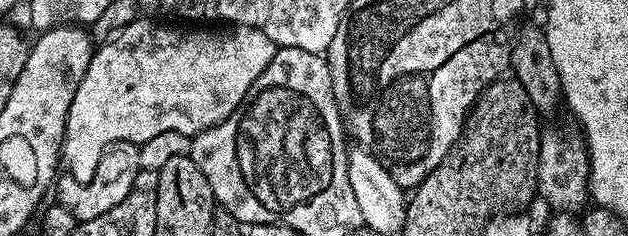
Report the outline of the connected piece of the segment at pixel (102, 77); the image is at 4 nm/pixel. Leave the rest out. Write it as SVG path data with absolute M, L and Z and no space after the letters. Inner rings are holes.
M139 17L95 50L66 118L60 163L64 171L66 167L69 178L90 183L102 156L115 143L141 145L152 141L152 137L160 137L160 133L173 131L193 137L224 121L244 101L256 77L268 69L268 61L272 61L276 50L274 42L264 37L260 29L234 25L223 30L223 35L218 29L190 30L194 31L177 31Z

